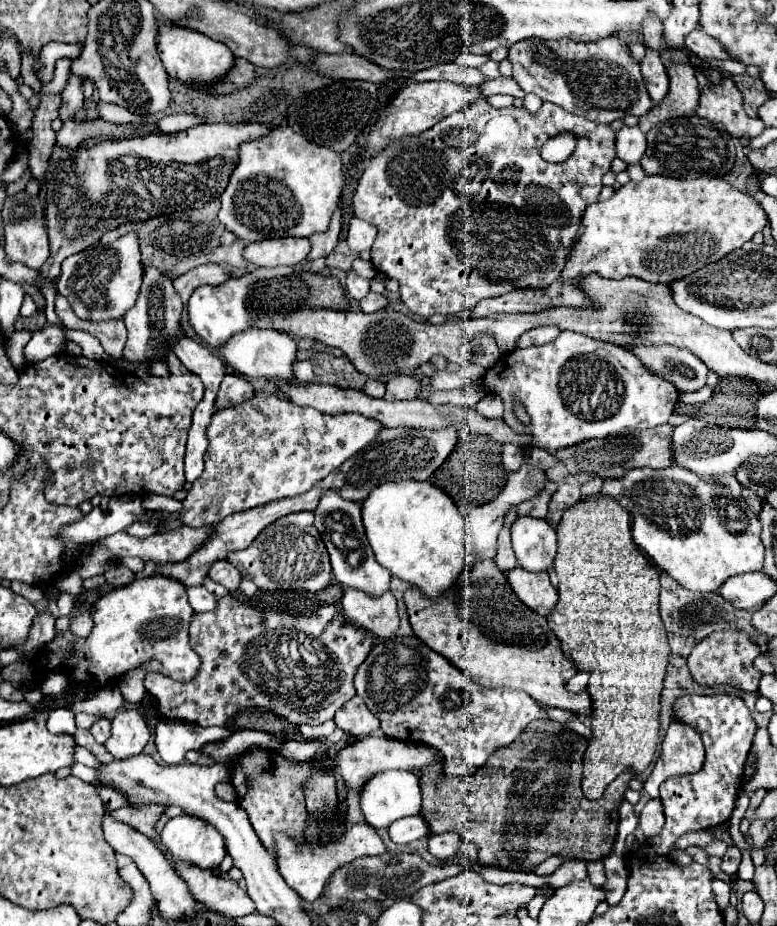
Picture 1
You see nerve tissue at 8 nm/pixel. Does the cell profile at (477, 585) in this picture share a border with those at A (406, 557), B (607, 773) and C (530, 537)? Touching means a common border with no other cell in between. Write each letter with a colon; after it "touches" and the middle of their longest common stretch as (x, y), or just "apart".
A: touches (446, 588)
B: touches (560, 644)
C: apart

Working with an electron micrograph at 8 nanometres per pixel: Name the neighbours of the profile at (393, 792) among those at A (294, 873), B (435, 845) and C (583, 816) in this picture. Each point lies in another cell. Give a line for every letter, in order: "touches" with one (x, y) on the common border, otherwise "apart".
A: touches (370, 824)
B: apart
C: touches (420, 792)

